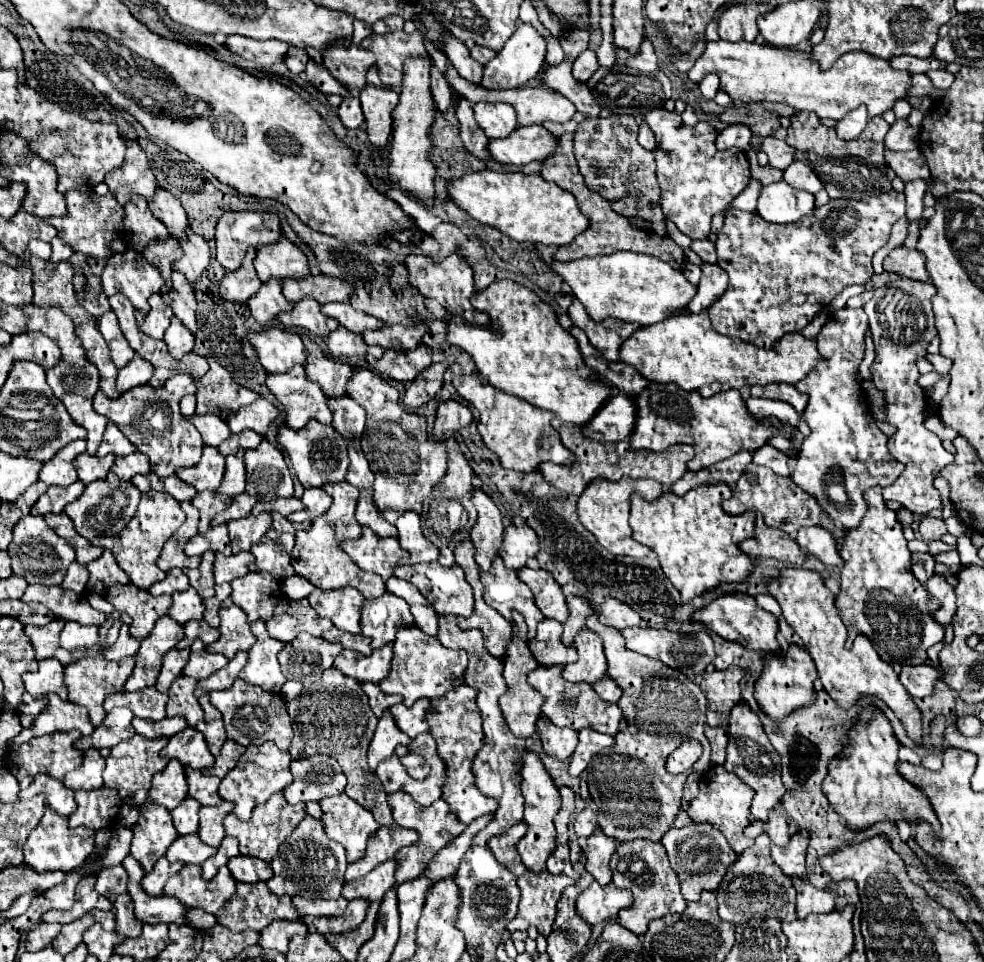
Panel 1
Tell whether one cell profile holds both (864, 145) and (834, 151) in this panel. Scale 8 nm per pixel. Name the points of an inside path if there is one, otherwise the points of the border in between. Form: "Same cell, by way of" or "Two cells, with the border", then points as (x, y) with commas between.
Same cell, by way of (850, 150)

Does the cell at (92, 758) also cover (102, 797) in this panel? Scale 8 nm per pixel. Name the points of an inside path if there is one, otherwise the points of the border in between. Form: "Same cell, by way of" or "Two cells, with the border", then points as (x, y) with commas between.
Two cells, with the border (74, 791), (97, 790), (97, 788), (104, 787)

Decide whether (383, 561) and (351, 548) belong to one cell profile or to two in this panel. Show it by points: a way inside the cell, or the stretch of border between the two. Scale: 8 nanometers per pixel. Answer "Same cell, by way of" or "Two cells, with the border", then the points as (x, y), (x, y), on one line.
Same cell, by way of (364, 559)

